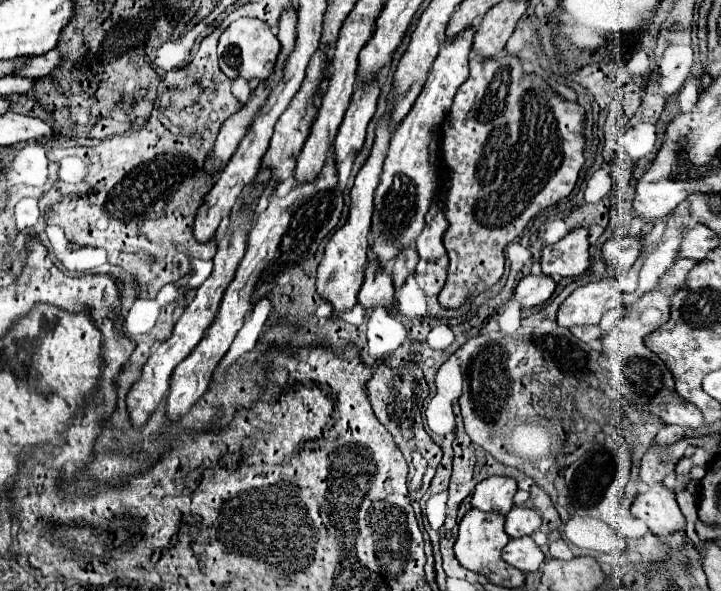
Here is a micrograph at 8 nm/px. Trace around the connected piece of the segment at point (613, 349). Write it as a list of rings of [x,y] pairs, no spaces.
[[[679,258],[665,272],[665,276],[659,280],[657,288],[653,292],[645,294],[633,306],[629,306],[627,316],[623,316],[615,324],[615,328],[603,338],[603,352],[607,356],[613,356],[615,360],[619,360],[623,364],[623,372],[625,372],[625,380],[627,380],[625,396],[629,400],[633,400],[637,408],[641,408],[645,412],[651,412],[651,414],[657,414],[665,424],[679,424],[679,426],[687,426],[687,428],[693,428],[693,430],[697,430],[705,424],[705,420],[701,416],[701,410],[677,396],[673,376],[669,374],[663,360],[643,344],[643,338],[645,338],[645,334],[653,332],[655,328],[663,326],[669,320],[669,316],[671,316],[671,296],[681,288],[681,284],[685,284],[687,274],[691,272],[691,268],[695,264],[697,264],[695,260]]]

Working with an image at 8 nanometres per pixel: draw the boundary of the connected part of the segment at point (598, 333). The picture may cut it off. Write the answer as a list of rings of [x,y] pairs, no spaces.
[[[573,326],[571,332],[583,342],[591,342],[591,340],[597,340],[603,336],[603,330],[599,326]]]

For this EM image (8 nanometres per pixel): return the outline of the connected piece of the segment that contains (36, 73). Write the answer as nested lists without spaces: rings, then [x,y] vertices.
[[[57,48],[49,50],[47,54],[41,54],[41,56],[31,56],[31,58],[23,56],[21,70],[17,70],[15,74],[25,76],[25,78],[43,78],[43,76],[51,74],[59,66],[59,62],[61,62],[61,52]]]

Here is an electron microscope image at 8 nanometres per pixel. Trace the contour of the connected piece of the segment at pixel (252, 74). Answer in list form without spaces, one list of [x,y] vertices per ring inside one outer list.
[[[239,18],[231,22],[217,44],[217,56],[219,56],[219,68],[227,78],[245,78],[245,80],[267,80],[273,74],[277,56],[279,56],[281,44],[277,36],[271,34],[269,26],[257,18]]]

